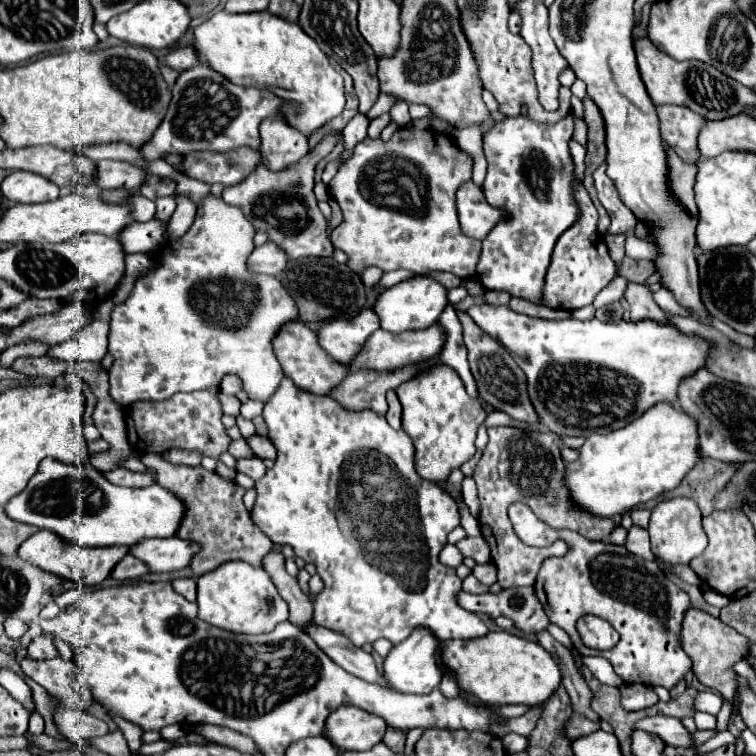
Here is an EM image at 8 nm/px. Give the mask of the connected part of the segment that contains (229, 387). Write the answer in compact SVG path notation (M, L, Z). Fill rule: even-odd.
M226 374L220 384L220 390L224 394L238 394L242 390L242 380L236 374Z

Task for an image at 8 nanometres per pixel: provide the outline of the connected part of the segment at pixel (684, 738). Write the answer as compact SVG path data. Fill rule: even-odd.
M650 716L642 718L636 728L658 734L668 746L678 746L678 748L694 748L692 734L686 730L680 718L670 718L670 716Z

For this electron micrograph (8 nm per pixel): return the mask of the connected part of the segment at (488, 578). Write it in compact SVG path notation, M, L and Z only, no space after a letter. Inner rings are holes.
M488 562L488 564L476 564L474 570L472 570L472 574L474 574L482 584L486 584L486 586L492 586L492 584L496 582L496 566L494 566L492 562Z

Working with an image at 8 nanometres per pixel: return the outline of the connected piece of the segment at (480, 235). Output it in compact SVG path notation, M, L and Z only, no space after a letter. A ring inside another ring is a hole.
M472 180L458 188L456 208L462 232L478 240L484 240L490 228L494 228L494 224L498 224L498 220L502 220L504 216L504 212L498 212L498 208L490 208L490 204L486 204L482 186L474 184Z

